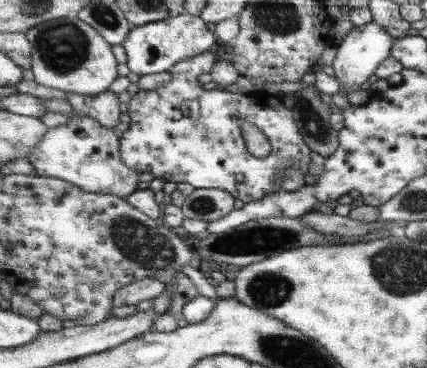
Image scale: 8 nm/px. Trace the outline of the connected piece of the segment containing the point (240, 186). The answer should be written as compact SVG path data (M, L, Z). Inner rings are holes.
M212 51L202 52L202 54L197 54L189 59L184 59L178 61L170 70L171 79L156 87L153 90L144 91L139 90L134 96L132 96L131 100L129 101L129 108L128 114L131 118L131 123L129 127L125 131L121 131L121 155L122 160L125 161L126 166L129 166L132 170L137 170L138 172L151 172L155 178L161 178L164 182L175 182L180 184L180 182L187 182L191 184L195 189L222 189L226 192L230 193L234 198L238 198L244 203L249 203L255 200L260 200L264 198L268 193L275 189L276 185L280 185L281 192L288 192L292 193L305 186L309 180L310 175L310 164L313 162L313 150L309 147L309 144L306 144L304 137L299 129L299 123L296 120L295 110L293 108L288 109L284 108L282 105L283 98L280 95L274 94L271 95L263 92L262 90L258 90L257 93L254 95L252 94L244 94L228 92L223 90L218 90L216 88L211 90L204 90L202 88L202 82L198 80L200 76L204 73L211 73L213 71L214 63L216 62L216 56L212 54ZM238 119L242 119L242 121L246 120L248 123L252 123L255 125L267 138L271 145L271 151L269 155L263 158L256 158L248 152L248 148L246 148L246 140L244 140L244 136L242 136L242 128L240 128L240 122Z

